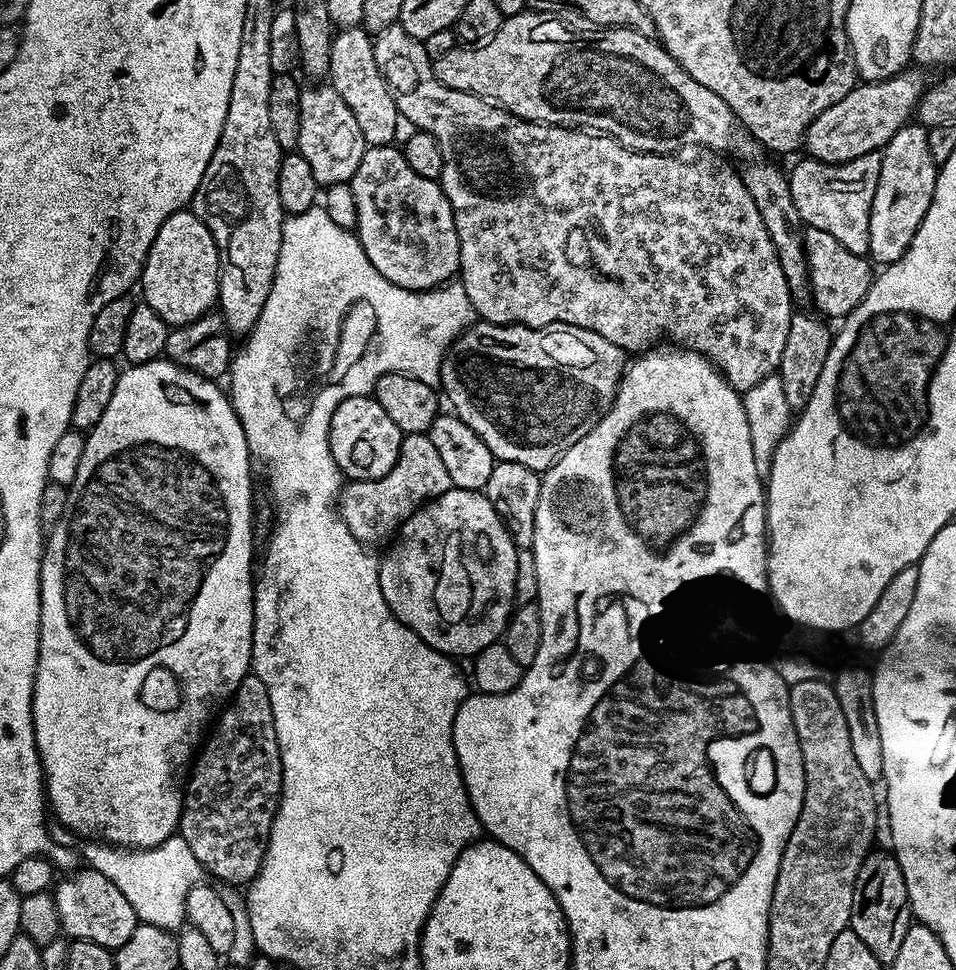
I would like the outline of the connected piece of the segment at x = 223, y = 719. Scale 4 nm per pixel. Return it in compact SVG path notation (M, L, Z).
M254 674L244 676L236 688L236 695L225 708L228 709L221 714L220 721L219 716L215 721L217 724L212 737L210 732L191 765L184 785L184 805L180 811L178 835L184 839L186 846L190 846L194 858L198 858L209 877L217 876L217 881L226 884L247 886L260 873L268 849L270 830L280 805L282 758L274 730L274 714L262 678Z

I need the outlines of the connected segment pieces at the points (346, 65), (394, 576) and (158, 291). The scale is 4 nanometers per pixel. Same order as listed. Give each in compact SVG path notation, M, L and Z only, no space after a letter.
M363 27L339 29L332 37L328 76L333 90L340 95L342 102L346 102L346 106L350 106L350 114L354 114L358 121L358 130L362 130L365 145L382 146L395 141L398 113L388 83L378 70L373 43L373 37Z
M451 488L446 490L438 498L428 501L423 508L417 508L416 512L402 525L394 539L387 545L388 553L380 560L380 585L382 594L390 606L390 610L403 622L414 634L418 634L434 650L453 658L462 655L475 657L486 646L497 643L503 637L505 628L513 616L514 601L516 598L516 575L518 574L518 549L512 541L512 535L508 533L508 527L504 525L504 519L498 514L488 497L483 491L475 492L465 488Z
M175 212L170 214L170 218L166 218L166 222L162 222L140 274L138 288L144 291L143 303L158 310L160 317L169 326L189 324L217 307L220 295L220 251L210 230L196 217L195 212Z

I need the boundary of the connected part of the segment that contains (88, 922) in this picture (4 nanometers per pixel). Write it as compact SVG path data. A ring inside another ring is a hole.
M91 870L80 871L65 875L64 881L61 879L54 888L61 929L72 940L98 942L113 950L120 948L122 942L126 942L126 938L130 938L130 934L134 934L136 929L138 921L134 906L126 902L122 890L118 890L118 886L110 882L110 878Z

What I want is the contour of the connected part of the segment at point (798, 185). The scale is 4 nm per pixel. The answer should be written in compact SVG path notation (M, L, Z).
M871 152L841 164L827 164L811 158L798 161L792 172L790 168L788 185L801 221L808 228L826 230L826 234L838 238L838 242L842 242L850 254L868 256L870 210L874 190L878 186L878 174L882 170L880 158L880 152Z

